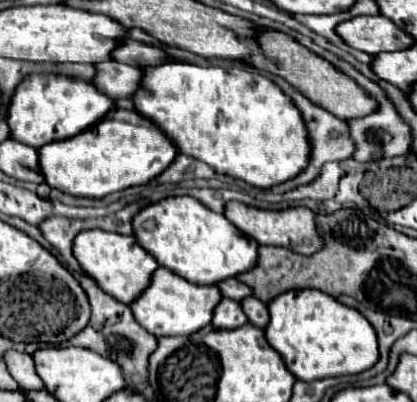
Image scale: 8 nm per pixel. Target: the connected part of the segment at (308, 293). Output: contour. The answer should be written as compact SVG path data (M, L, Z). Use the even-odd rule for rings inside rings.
M290 290L268 302L270 322L264 328L266 340L270 346L282 356L286 368L302 382L322 380L330 376L344 374L360 374L376 364L378 360L378 342L372 324L354 308L340 304L336 298L320 292L320 290Z

